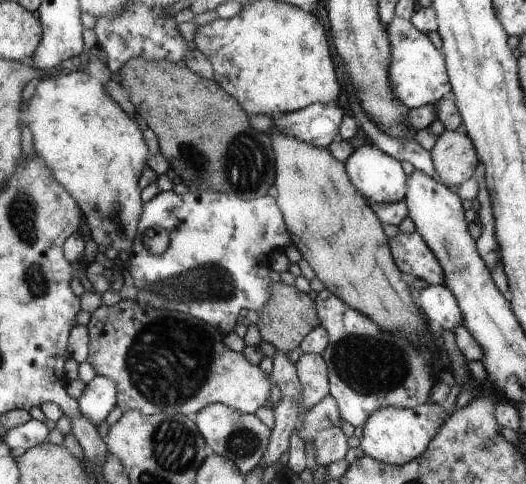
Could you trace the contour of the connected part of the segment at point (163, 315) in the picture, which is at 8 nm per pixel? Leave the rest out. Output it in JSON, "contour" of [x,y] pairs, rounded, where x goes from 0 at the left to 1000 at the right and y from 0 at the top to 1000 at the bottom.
{"contour":[[[243,616],[211,634],[196,628],[173,649],[163,676],[171,696],[165,746],[179,758],[183,777],[205,779],[221,791],[234,853],[259,845],[278,860],[312,853],[367,862],[388,841],[422,835],[458,853],[485,855],[513,822],[521,791],[492,754],[479,754],[460,729],[433,721],[422,709],[414,678],[369,653],[312,636],[274,634]]]}

